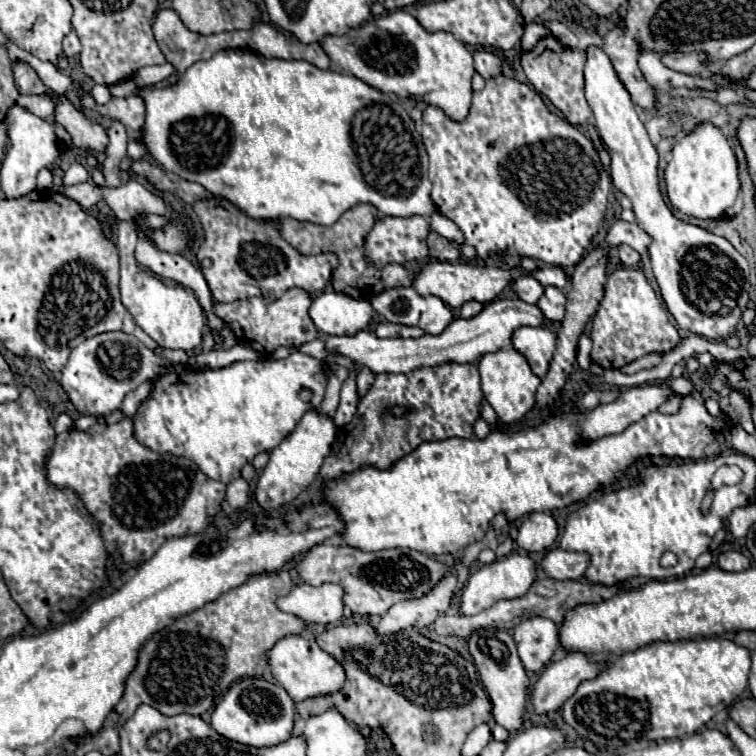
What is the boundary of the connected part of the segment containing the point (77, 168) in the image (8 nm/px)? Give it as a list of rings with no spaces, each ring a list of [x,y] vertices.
[[[73,163],[73,165],[71,165],[71,167],[65,171],[61,185],[63,185],[63,187],[69,187],[69,185],[85,183],[85,181],[87,181],[87,177],[89,177],[87,169],[85,169],[81,163]]]

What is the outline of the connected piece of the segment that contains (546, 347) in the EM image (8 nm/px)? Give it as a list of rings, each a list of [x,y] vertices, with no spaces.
[[[519,327],[513,331],[511,345],[515,351],[525,355],[531,371],[537,377],[543,377],[549,369],[557,335],[543,327]]]

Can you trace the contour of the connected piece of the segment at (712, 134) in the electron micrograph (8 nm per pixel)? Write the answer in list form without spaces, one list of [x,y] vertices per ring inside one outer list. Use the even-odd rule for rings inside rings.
[[[699,125],[673,147],[673,159],[665,169],[665,187],[671,205],[683,215],[697,219],[719,219],[737,199],[737,159],[729,141],[713,125]]]

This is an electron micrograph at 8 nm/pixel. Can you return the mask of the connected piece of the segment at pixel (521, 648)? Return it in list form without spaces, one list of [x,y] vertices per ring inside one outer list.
[[[531,617],[521,621],[517,629],[513,629],[513,639],[525,669],[533,673],[539,673],[559,647],[557,625],[545,617]]]

